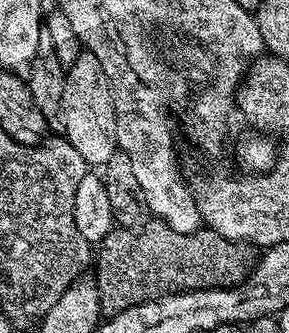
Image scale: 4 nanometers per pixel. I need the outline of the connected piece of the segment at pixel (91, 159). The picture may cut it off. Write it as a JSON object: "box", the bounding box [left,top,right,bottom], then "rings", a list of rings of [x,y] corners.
{"box":[62,52,119,167],"rings":[[[89,52],[79,53],[78,59],[66,71],[62,97],[62,126],[67,142],[84,156],[87,167],[105,167],[114,154],[119,153],[119,111],[114,111],[114,98],[110,95],[110,78],[102,67],[103,59]]]}

